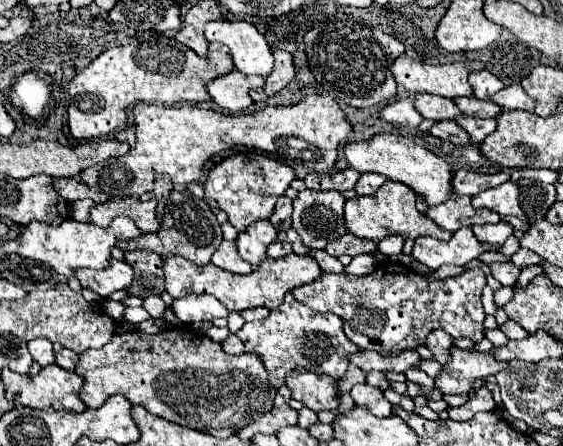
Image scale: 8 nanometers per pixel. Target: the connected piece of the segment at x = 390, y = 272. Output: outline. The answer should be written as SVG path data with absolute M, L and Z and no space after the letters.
M380 263L370 275L356 277L348 273L322 275L320 281L300 285L292 291L294 299L312 311L336 313L344 321L346 337L360 349L378 351L382 355L396 355L406 349L426 345L426 337L434 329L444 329L454 339L466 337L474 343L484 339L482 289L486 287L486 273L470 269L456 277L438 283L422 281L410 267L398 263Z

